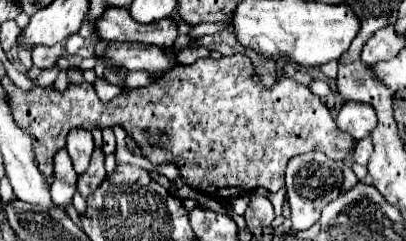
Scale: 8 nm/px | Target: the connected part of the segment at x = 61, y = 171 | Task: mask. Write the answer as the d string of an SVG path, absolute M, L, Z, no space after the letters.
M58 151L58 155L54 155L54 183L50 185L50 197L54 205L66 207L72 201L72 195L76 191L76 179L78 175L70 163L68 151Z

